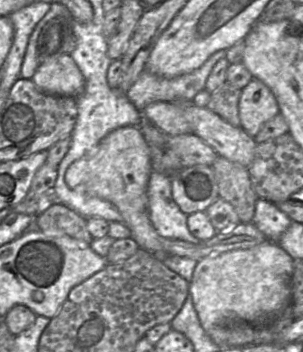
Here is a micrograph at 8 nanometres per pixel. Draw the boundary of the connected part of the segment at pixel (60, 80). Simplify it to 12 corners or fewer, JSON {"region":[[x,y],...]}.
{"region":[[69,54],[48,59],[31,80],[41,90],[78,98],[85,79]]}

